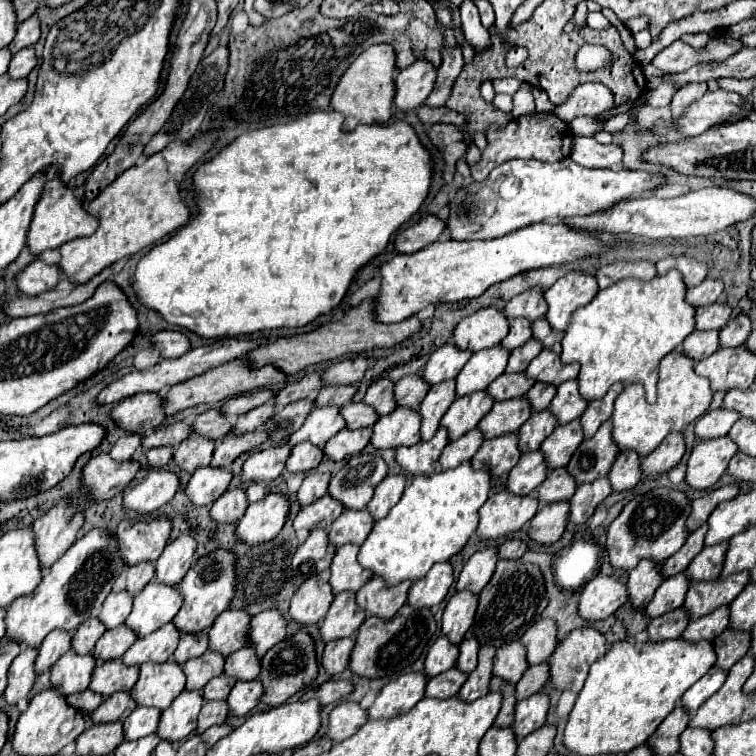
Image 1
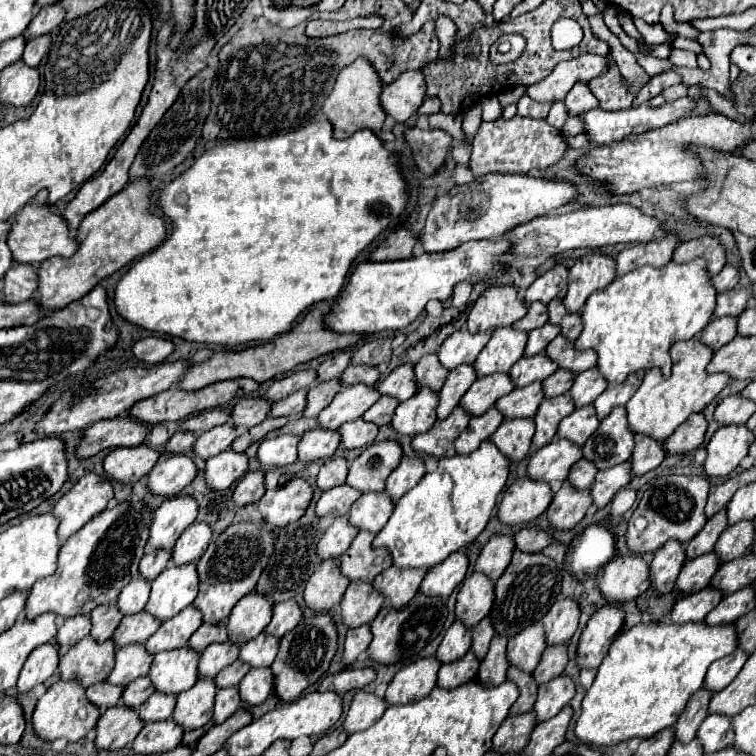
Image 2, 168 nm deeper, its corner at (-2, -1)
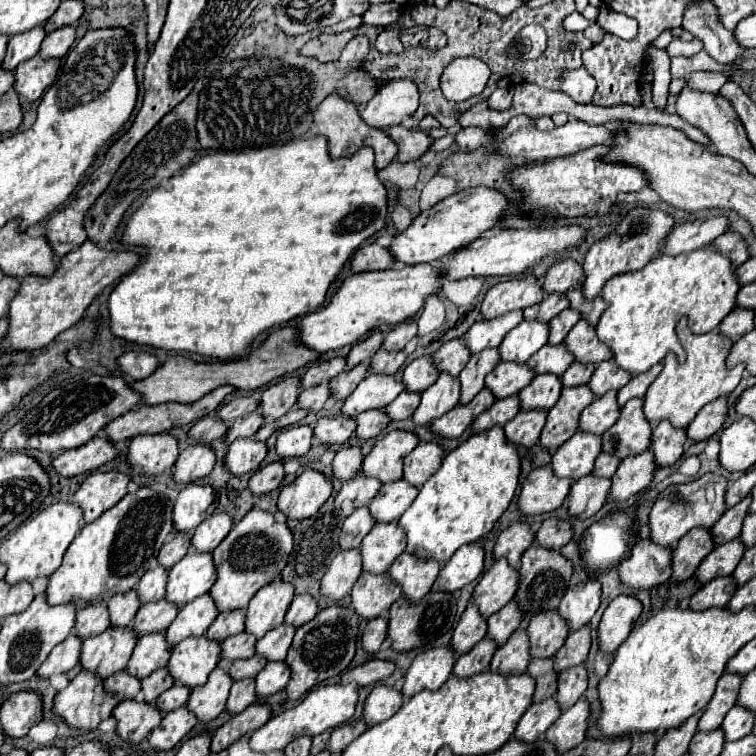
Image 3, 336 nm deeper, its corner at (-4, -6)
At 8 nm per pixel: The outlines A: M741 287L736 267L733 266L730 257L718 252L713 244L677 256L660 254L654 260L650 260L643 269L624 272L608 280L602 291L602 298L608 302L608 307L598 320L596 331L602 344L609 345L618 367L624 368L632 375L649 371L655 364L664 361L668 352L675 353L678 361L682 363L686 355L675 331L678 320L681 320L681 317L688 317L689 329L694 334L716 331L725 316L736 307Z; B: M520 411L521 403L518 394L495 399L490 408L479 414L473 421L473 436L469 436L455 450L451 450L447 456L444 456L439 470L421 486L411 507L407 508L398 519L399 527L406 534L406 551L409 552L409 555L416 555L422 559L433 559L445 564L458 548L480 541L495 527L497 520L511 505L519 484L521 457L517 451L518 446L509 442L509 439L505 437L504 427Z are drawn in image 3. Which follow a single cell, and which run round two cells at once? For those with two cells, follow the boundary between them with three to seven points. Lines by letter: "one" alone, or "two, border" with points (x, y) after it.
A: one
B: two, border (503, 427), (492, 425), (485, 430), (473, 433)

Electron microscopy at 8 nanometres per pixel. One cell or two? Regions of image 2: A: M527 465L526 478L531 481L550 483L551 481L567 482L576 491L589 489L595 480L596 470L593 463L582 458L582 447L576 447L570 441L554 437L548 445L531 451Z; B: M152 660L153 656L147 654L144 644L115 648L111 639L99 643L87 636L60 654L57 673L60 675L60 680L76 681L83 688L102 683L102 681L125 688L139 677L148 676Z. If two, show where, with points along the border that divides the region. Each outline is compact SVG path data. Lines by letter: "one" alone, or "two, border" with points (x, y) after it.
A: two, border (581, 458), (570, 467), (565, 478), (566, 481)
B: two, border (116, 648), (113, 656), (113, 666), (105, 678), (106, 680)

